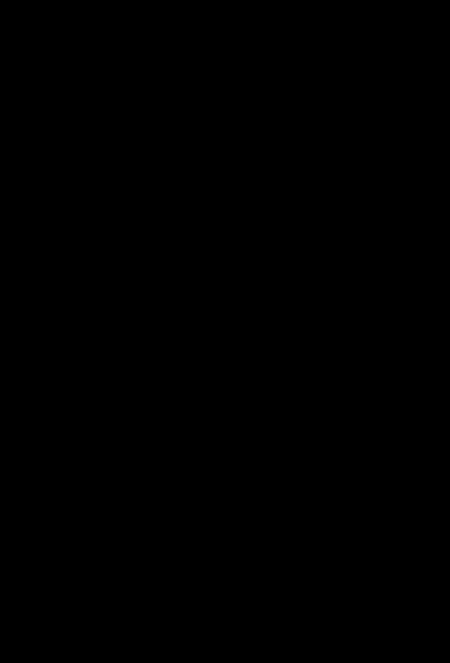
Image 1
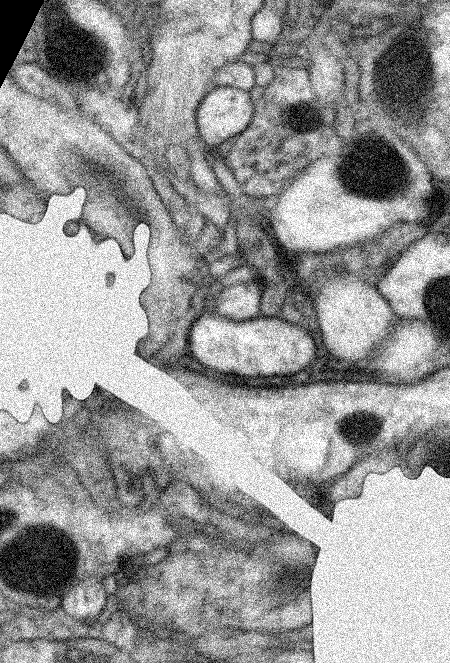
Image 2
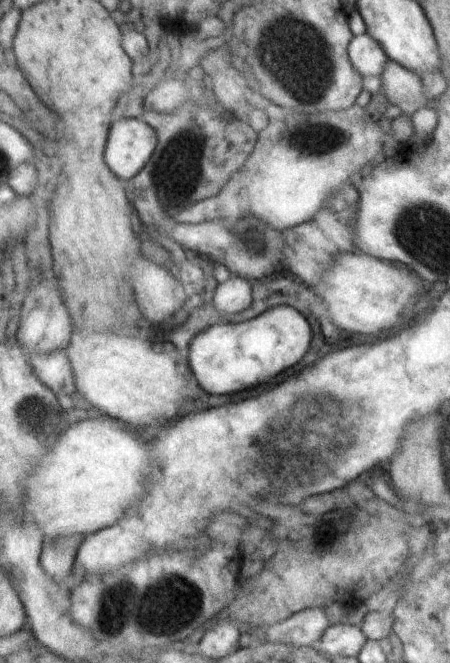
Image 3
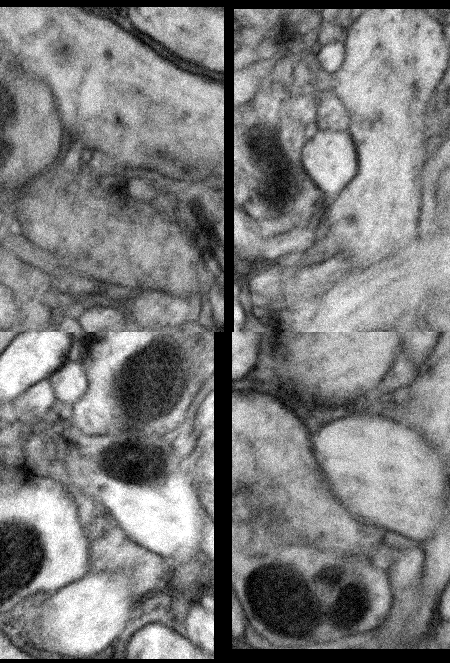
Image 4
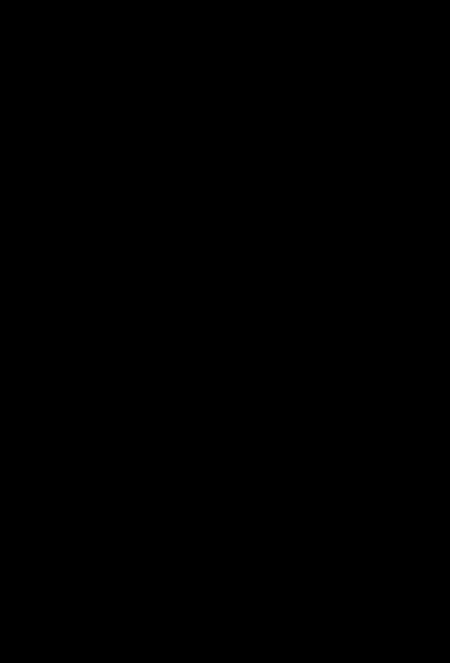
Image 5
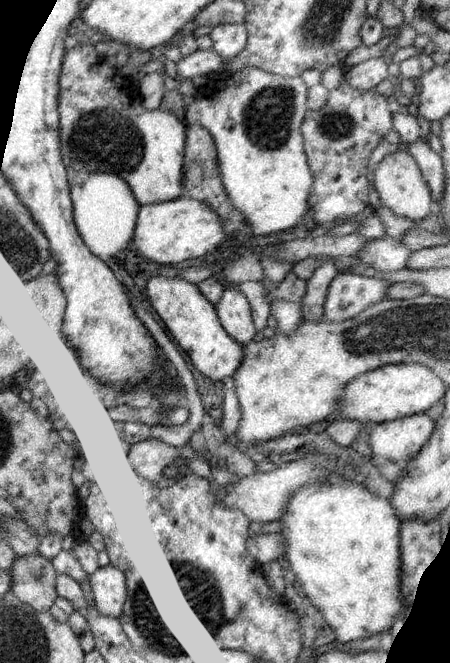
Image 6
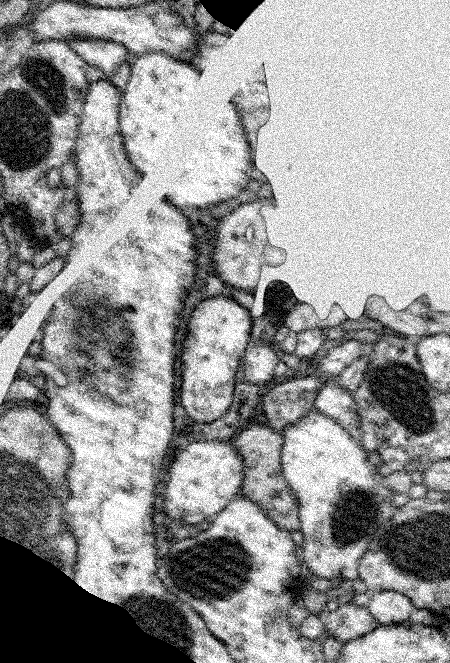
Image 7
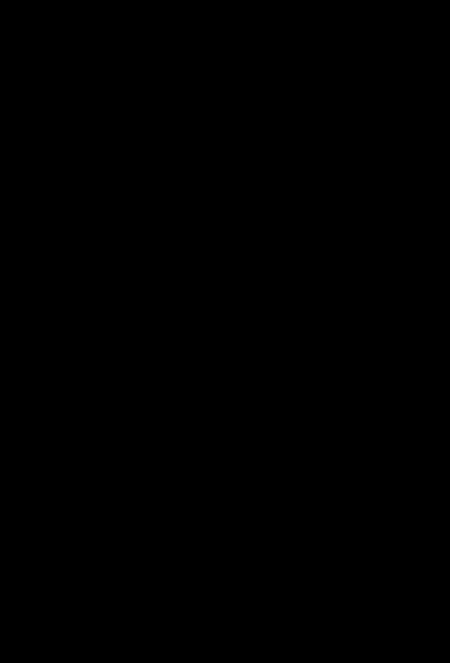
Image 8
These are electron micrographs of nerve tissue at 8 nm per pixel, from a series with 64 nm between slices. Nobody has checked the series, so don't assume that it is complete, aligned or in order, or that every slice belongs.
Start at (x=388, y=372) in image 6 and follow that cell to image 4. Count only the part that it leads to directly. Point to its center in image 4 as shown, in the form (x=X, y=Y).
(x=340, y=359)

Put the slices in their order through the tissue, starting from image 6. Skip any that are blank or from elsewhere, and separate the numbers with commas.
6, 2, 4, 7, 3

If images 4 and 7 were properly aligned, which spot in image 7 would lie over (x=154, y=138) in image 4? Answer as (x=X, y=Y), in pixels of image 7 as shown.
(x=87, y=322)

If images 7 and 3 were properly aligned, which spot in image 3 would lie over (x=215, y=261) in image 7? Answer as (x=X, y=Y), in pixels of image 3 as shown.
(x=166, y=403)

